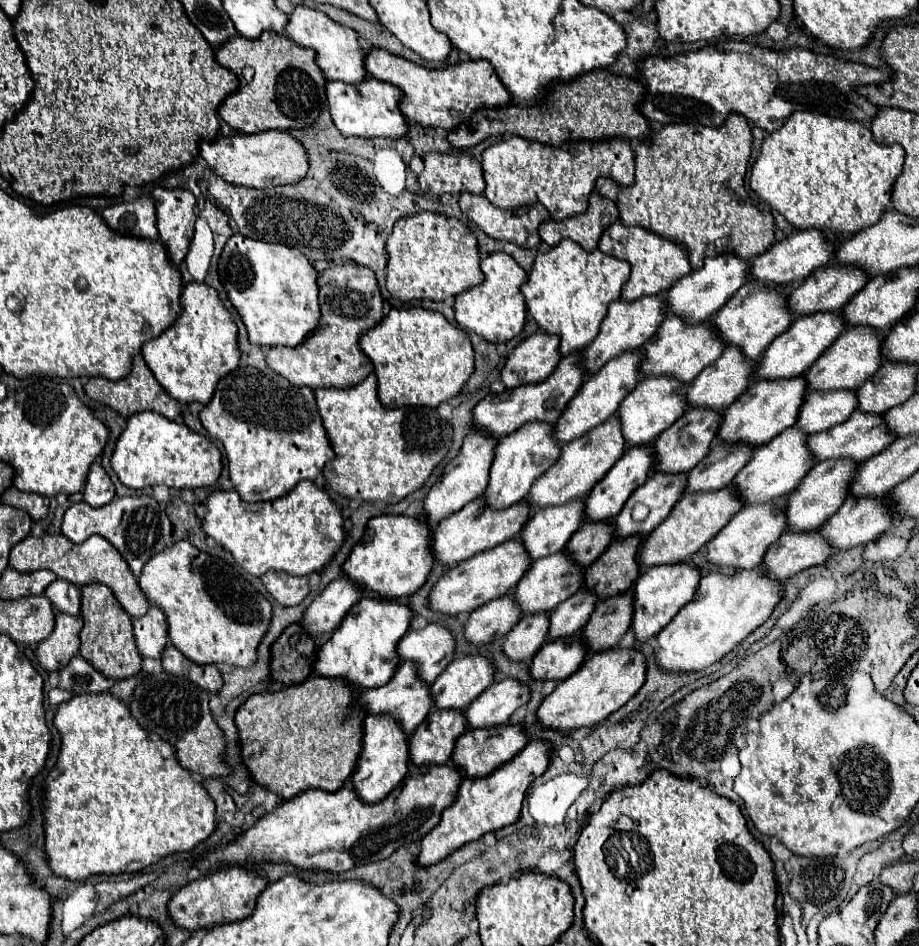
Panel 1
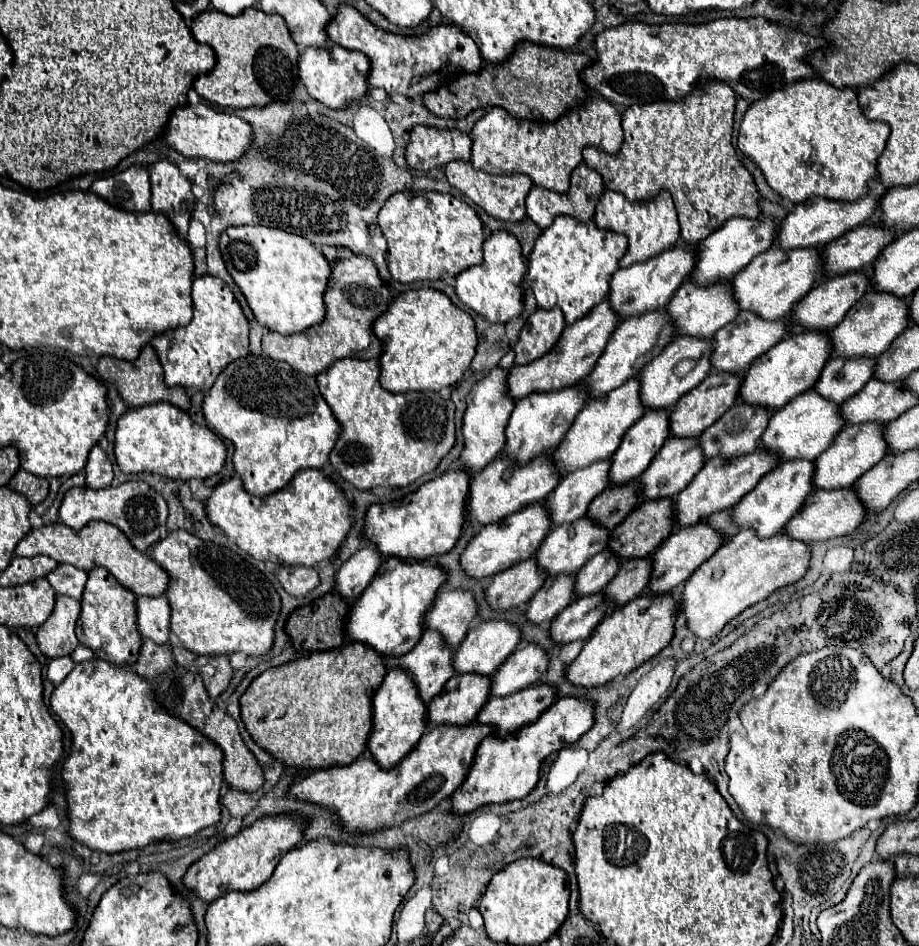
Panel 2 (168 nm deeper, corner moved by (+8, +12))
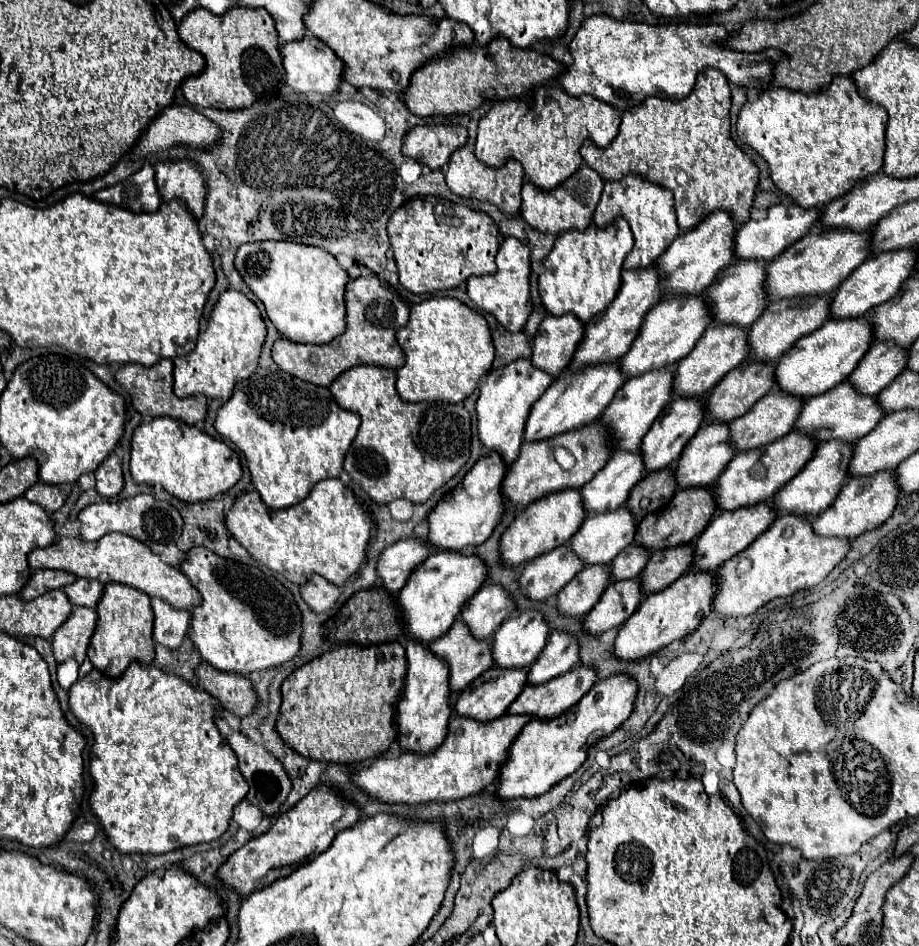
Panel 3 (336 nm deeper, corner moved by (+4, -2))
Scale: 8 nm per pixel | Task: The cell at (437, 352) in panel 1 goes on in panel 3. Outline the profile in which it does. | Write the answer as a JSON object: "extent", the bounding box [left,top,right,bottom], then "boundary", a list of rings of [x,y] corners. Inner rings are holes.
{"extent":[397,298,495,402],"boundary":[[[431,298],[415,304],[407,326],[397,332],[397,342],[405,352],[405,366],[397,372],[397,392],[407,402],[463,402],[491,370],[495,358],[487,320],[457,298]]]}

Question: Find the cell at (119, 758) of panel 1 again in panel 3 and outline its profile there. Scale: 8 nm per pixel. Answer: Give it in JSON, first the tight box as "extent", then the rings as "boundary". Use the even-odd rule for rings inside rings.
{"extent":[69,660,249,854],"boundary":[[[133,660],[129,664],[129,668],[125,670],[125,674],[121,674],[119,678],[111,678],[99,670],[91,670],[85,678],[77,680],[69,688],[69,706],[71,706],[73,714],[83,724],[87,724],[95,736],[95,744],[91,748],[93,750],[91,776],[95,780],[95,788],[91,794],[91,808],[93,808],[95,816],[99,818],[99,822],[101,822],[103,830],[107,832],[115,850],[119,850],[121,854],[165,854],[165,852],[171,852],[171,850],[177,850],[183,846],[217,840],[227,830],[229,820],[233,816],[233,808],[247,796],[249,784],[243,778],[243,774],[239,772],[235,752],[231,750],[231,746],[225,742],[225,738],[217,730],[215,718],[221,712],[221,704],[217,698],[213,698],[211,694],[207,694],[203,690],[193,688],[189,682],[185,682],[181,676],[175,676],[173,672],[165,672],[155,664],[139,664],[137,660]]]}

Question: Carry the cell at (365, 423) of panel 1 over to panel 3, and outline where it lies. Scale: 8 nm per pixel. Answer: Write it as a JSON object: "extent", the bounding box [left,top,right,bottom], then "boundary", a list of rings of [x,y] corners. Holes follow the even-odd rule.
{"extent":[331,366,471,504],"boundary":[[[353,366],[349,370],[345,370],[333,384],[331,384],[331,392],[335,396],[335,400],[339,402],[341,408],[345,410],[353,410],[361,416],[361,428],[347,452],[347,458],[345,458],[345,470],[347,474],[361,484],[361,488],[377,502],[377,504],[389,504],[393,502],[395,498],[405,498],[405,500],[411,500],[415,504],[423,504],[427,502],[433,492],[437,488],[441,488],[445,482],[449,482],[469,460],[469,446],[471,446],[471,416],[469,412],[465,410],[463,404],[451,404],[451,402],[419,402],[419,404],[411,404],[411,402],[405,402],[401,400],[401,396],[397,394],[397,388],[395,388],[395,380],[397,380],[397,372],[391,370],[391,368],[383,368],[383,366]]]}

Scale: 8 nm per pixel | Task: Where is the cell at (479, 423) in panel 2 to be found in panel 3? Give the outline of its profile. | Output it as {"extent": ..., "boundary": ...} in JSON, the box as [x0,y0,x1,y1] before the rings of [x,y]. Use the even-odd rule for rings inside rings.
{"extent":[477,358,555,464],"boundary":[[[519,358],[513,364],[495,368],[485,376],[485,380],[479,386],[481,394],[477,400],[477,418],[479,418],[479,438],[487,452],[497,450],[507,464],[517,460],[529,410],[553,380],[555,378],[551,374],[535,368],[527,358]]]}

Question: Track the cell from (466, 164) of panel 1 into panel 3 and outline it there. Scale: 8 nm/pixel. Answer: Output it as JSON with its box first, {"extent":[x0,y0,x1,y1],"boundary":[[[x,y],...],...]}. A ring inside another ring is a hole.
{"extent":[401,124,467,170],"boundary":[[[421,124],[405,134],[401,152],[431,170],[437,170],[445,166],[451,152],[465,142],[467,130],[461,124]]]}

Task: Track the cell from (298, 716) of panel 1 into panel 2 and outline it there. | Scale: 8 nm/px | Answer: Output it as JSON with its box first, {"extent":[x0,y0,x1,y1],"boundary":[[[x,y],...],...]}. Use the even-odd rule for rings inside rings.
{"extent":[239,646,387,770],"boundary":[[[343,646],[341,650],[313,652],[283,666],[269,668],[257,676],[239,698],[241,720],[251,738],[289,768],[323,770],[345,766],[365,750],[367,730],[371,730],[371,694],[375,694],[387,674],[383,662],[385,660],[373,650],[363,650],[363,646]]]}

